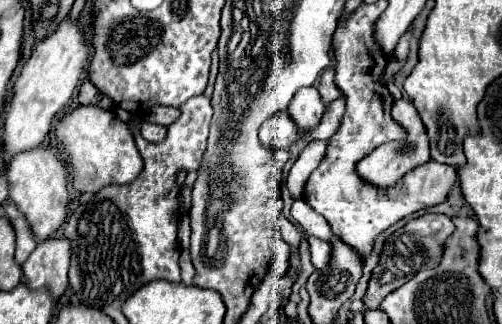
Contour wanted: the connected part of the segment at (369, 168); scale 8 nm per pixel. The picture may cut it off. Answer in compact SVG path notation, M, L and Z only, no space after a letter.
M407 98L395 100L393 108L391 108L391 116L407 132L407 138L401 140L401 142L385 142L381 146L377 146L373 152L369 152L367 156L363 156L357 162L357 168L355 168L357 174L359 174L359 178L363 182L367 182L367 184L373 184L375 188L389 188L389 186L397 184L407 172L411 172L417 166L423 166L423 164L427 164L431 160L427 132L425 132L425 126L423 126L417 110L413 108L413 102L407 100Z

